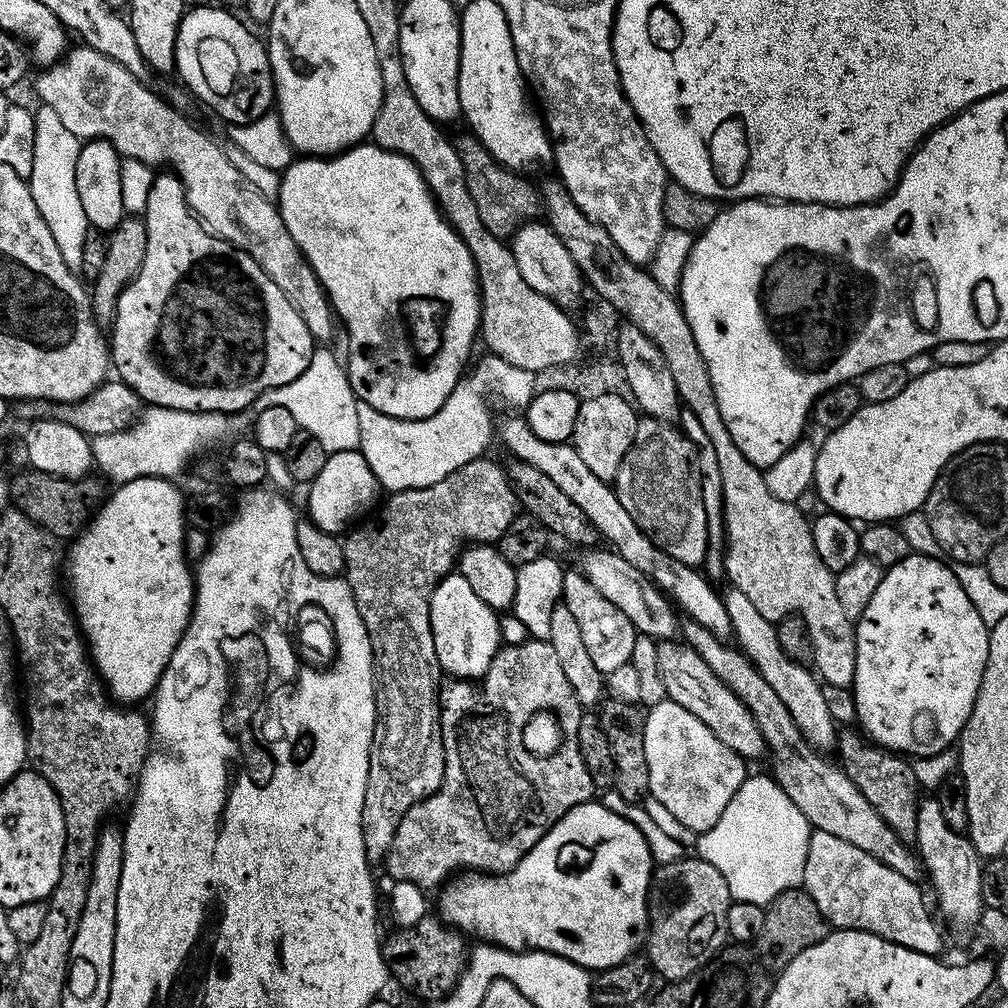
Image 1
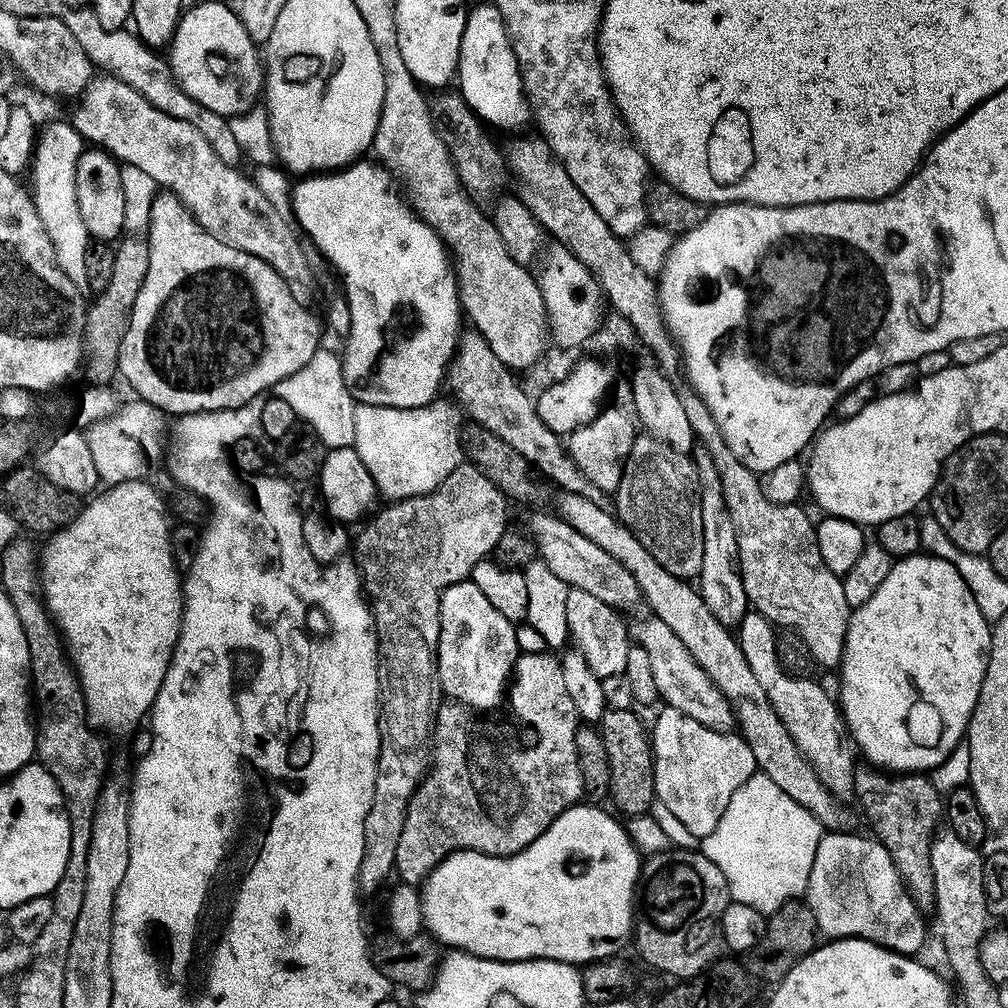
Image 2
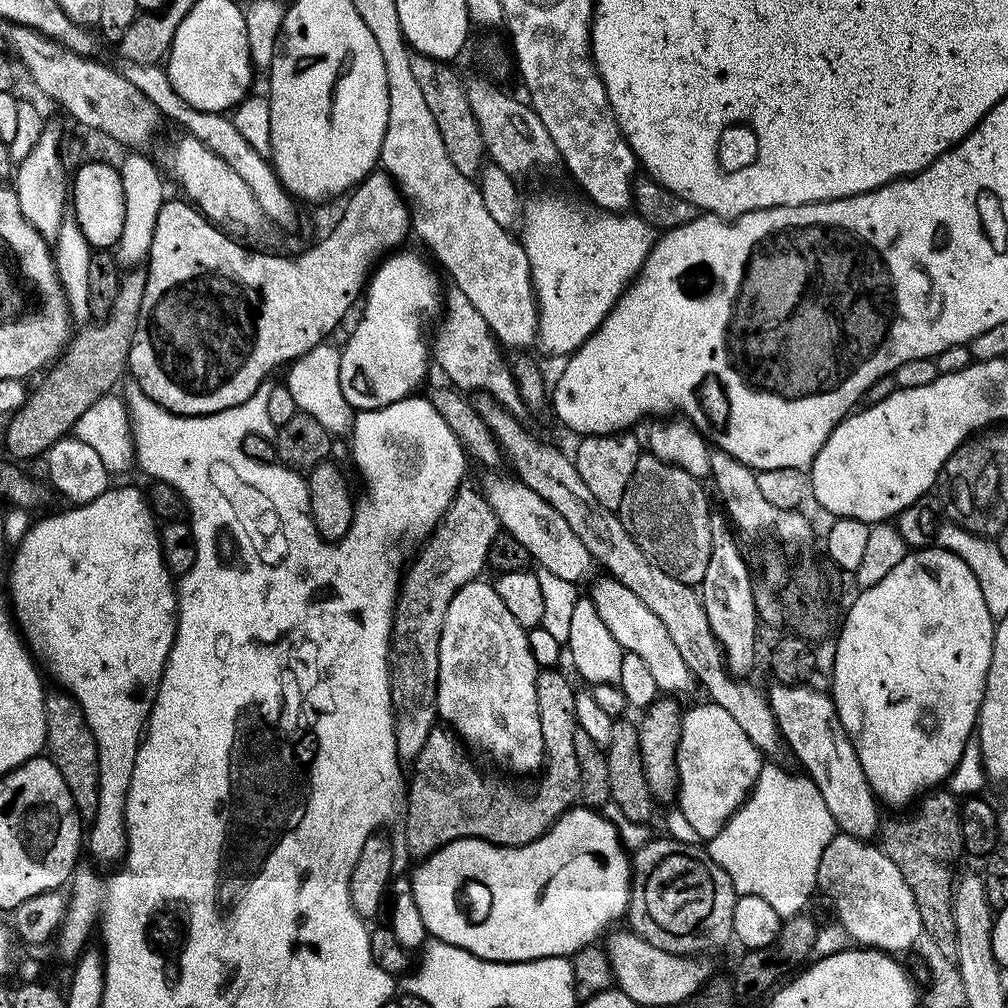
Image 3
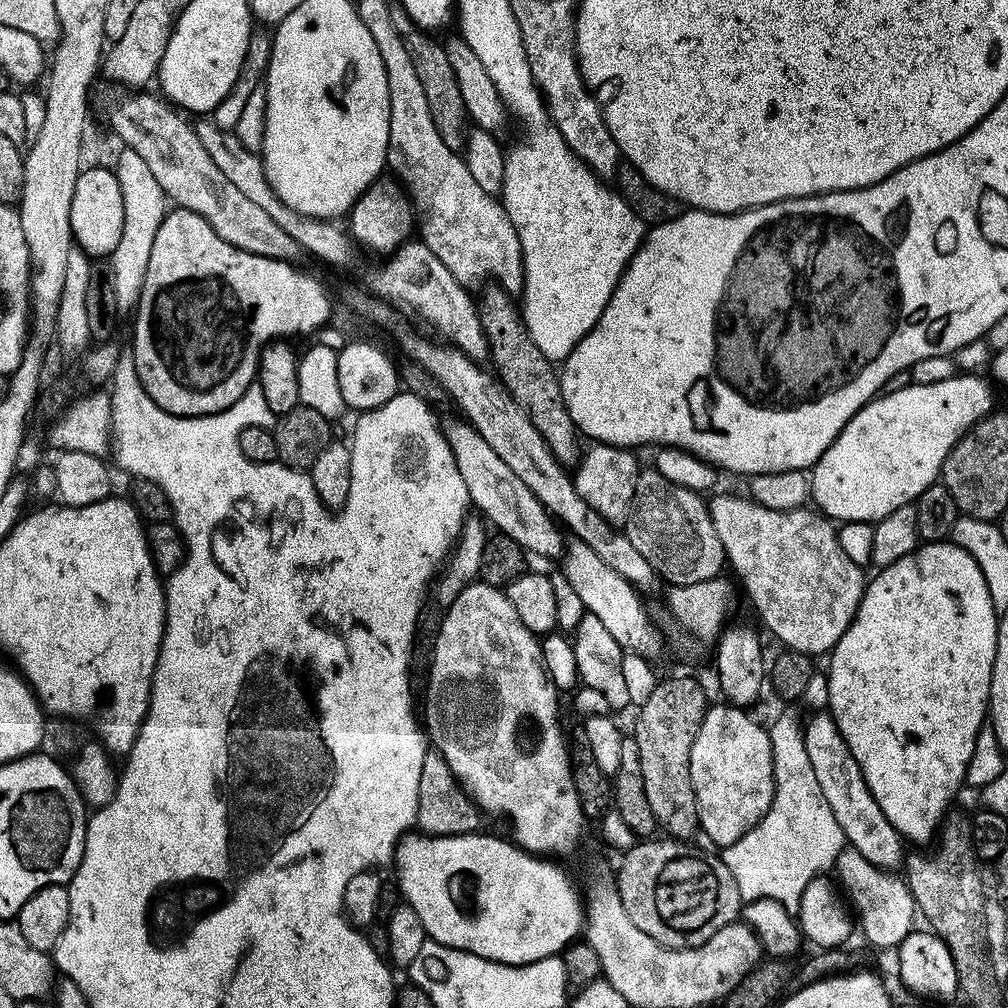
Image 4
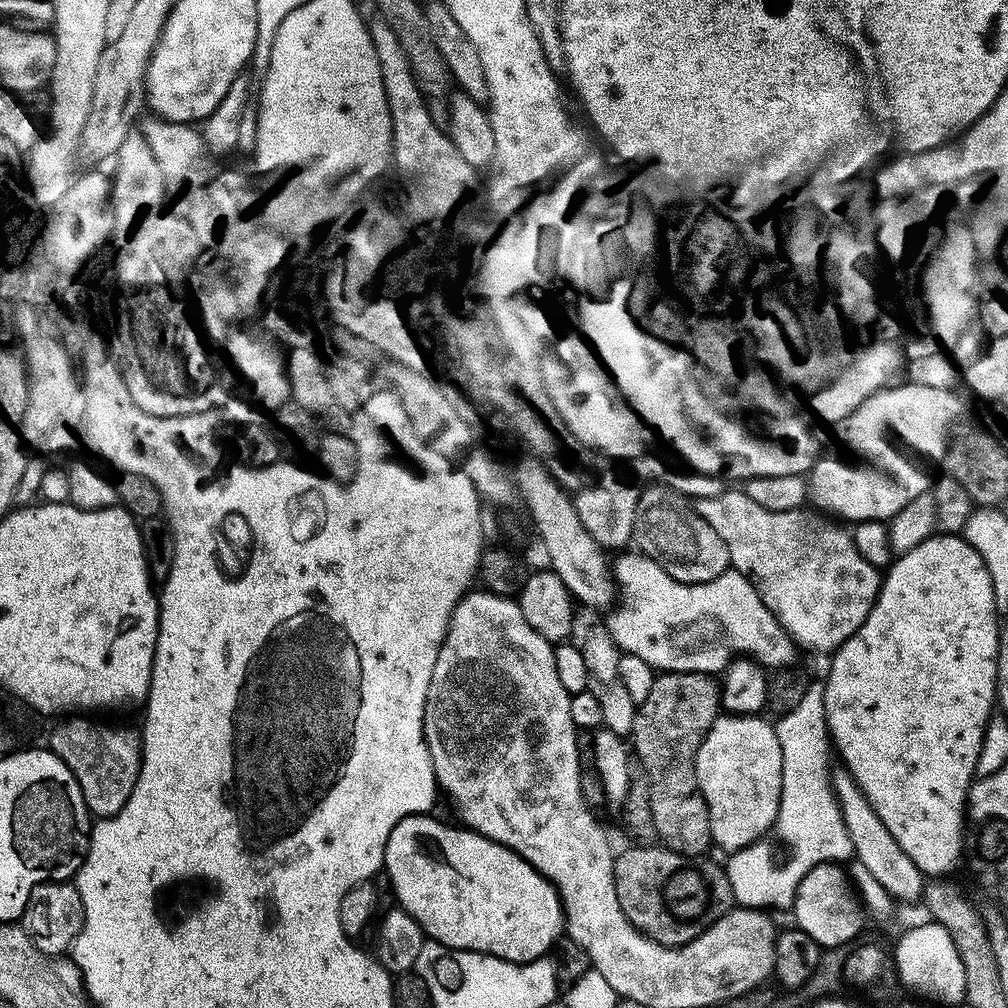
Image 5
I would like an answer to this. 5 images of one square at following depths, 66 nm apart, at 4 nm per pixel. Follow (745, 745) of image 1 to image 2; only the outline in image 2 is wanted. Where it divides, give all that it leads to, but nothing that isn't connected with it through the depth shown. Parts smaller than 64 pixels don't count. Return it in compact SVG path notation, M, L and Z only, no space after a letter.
M653 616L647 619L631 625L630 636L637 645L646 650L650 658L650 672L661 701L667 707L678 710L683 716L702 722L708 728L715 728L719 732L731 731L735 727L736 719L728 699L710 682L709 676L690 657L686 646L679 641L666 622Z

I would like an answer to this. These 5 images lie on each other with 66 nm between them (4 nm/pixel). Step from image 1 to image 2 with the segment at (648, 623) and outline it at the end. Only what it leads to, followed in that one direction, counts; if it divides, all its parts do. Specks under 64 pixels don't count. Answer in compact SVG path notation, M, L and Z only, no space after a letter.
M544 510L533 511L526 528L536 544L539 559L562 583L567 584L569 589L577 588L594 594L595 598L602 598L602 602L624 614L644 604L644 595L638 582L634 582L634 574L630 574L630 570L626 570L618 558L610 558L602 546L590 542L590 538L582 538L582 534L578 534L578 530L571 528L559 515L547 516L546 513Z

